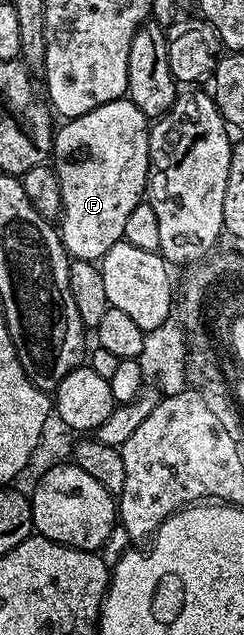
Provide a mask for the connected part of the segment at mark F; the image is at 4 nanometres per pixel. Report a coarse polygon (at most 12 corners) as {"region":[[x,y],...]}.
{"region":[[124,96],[53,134],[59,237],[98,263],[144,201],[149,119]]}

